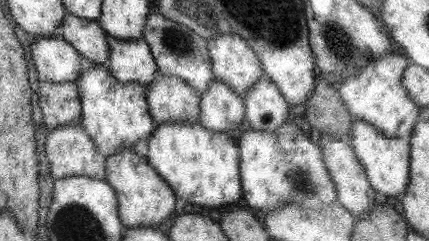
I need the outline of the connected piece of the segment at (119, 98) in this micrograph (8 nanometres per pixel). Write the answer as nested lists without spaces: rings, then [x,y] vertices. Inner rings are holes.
[[[86,65],[75,82],[82,103],[80,124],[97,145],[98,152],[114,155],[123,149],[143,151],[145,142],[154,134],[155,124],[146,103],[145,87],[139,83],[121,83],[110,76],[106,66]]]

